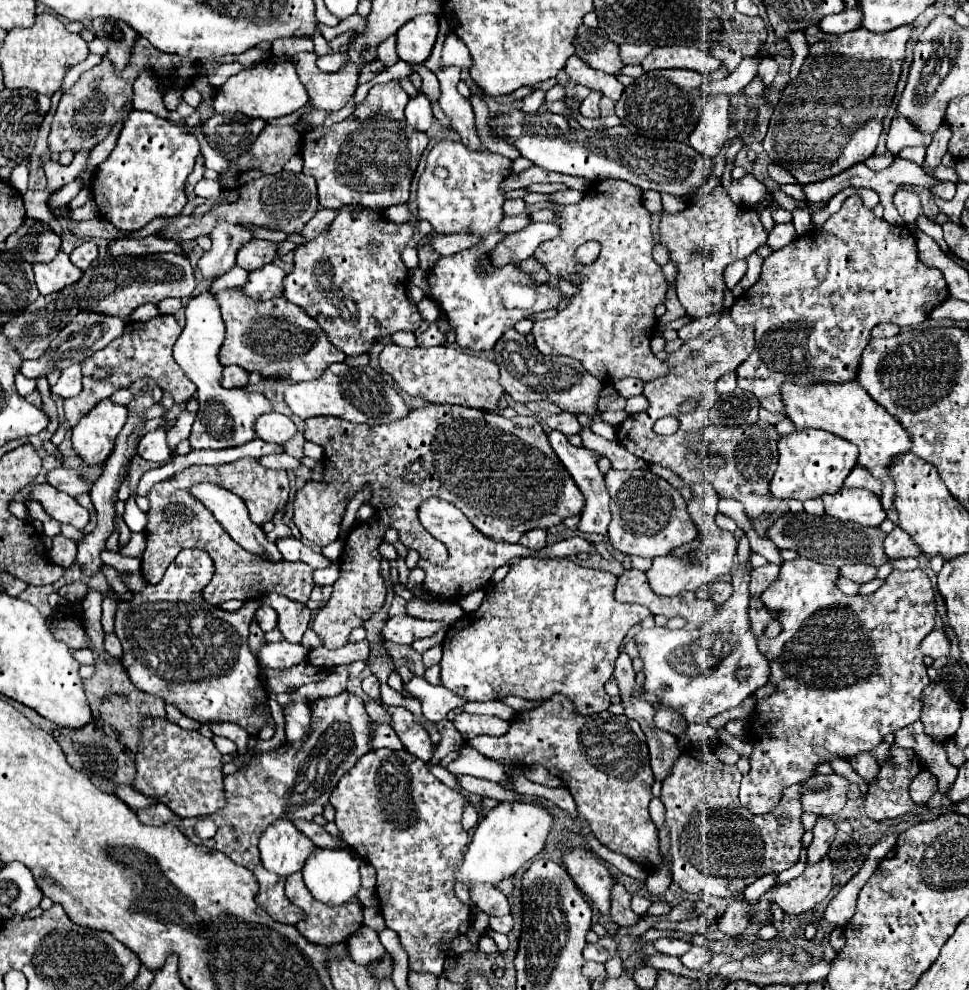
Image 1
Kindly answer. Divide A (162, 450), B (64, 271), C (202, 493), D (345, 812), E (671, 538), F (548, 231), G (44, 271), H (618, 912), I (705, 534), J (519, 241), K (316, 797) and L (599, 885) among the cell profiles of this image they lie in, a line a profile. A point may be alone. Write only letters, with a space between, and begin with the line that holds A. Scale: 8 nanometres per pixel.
A
B G
C
D
E
F J
H
I
K
L

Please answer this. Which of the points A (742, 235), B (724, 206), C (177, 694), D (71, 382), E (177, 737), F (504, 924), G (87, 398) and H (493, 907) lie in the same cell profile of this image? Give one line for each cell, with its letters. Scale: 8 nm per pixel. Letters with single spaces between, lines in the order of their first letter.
A B
C
D
E
F
G
H

